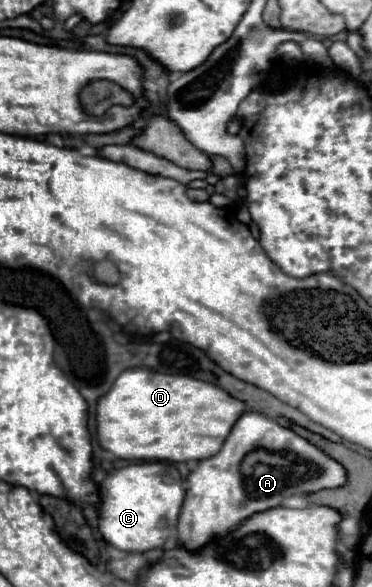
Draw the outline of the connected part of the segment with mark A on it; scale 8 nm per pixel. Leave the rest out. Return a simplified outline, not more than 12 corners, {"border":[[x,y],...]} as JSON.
{"border":[[250,409],[186,483],[196,551],[346,469]]}

